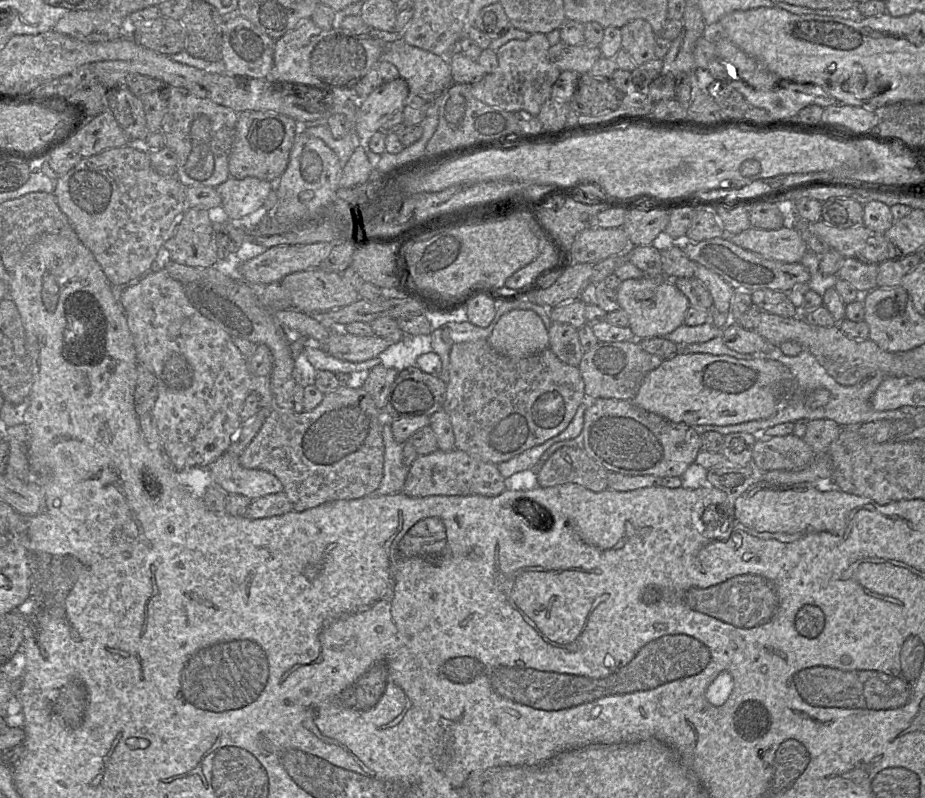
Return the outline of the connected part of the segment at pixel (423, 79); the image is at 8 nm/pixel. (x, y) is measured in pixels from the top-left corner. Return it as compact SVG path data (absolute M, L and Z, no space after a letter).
M370 30L369 36L376 37L386 43L379 61L387 61L396 66L400 77L408 84L410 96L438 96L453 83L448 57L438 56L432 52L407 44L402 40L401 33L398 31Z

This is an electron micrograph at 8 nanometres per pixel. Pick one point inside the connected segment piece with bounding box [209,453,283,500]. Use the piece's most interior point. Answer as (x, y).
(226, 471)

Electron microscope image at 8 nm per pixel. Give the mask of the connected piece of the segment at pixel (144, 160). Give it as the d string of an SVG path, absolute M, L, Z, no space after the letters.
M133 145L82 158L73 169L56 180L53 194L78 238L92 252L113 287L127 285L131 280L151 273L150 268L159 251L187 208L186 187L176 177L156 172L149 152Z

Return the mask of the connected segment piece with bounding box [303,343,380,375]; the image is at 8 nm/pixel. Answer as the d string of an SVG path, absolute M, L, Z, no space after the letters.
M309 343L305 347L303 354L316 371L331 371L349 375L358 371L369 371L380 363L378 357L363 362L341 360L331 356L314 343Z

